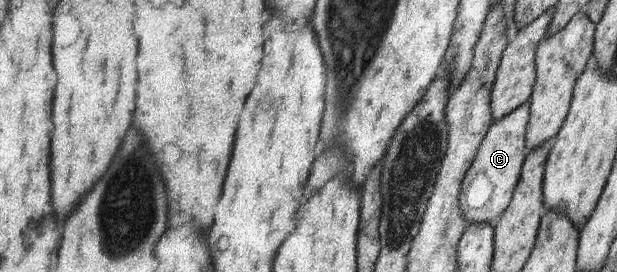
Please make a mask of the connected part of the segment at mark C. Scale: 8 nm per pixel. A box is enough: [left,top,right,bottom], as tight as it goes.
[461,101,529,224]

